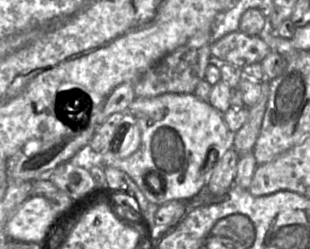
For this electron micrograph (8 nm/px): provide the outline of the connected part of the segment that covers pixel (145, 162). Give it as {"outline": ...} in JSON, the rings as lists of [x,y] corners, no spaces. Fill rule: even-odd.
{"outline":[[[165,93],[152,98],[136,97],[126,113],[140,129],[139,148],[127,158],[121,158],[118,152],[108,150],[96,159],[103,166],[114,167],[127,173],[146,199],[158,206],[171,200],[189,200],[199,194],[208,182],[208,151],[219,151],[221,160],[229,148],[234,148],[232,136],[235,133],[228,129],[223,114],[193,93]],[[149,173],[158,173],[165,178],[167,189],[164,195],[155,195],[147,188],[145,177]]]}

